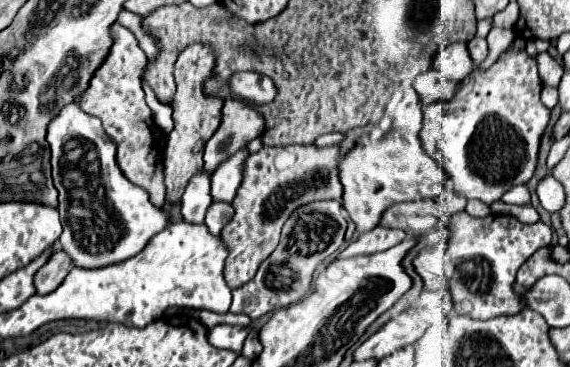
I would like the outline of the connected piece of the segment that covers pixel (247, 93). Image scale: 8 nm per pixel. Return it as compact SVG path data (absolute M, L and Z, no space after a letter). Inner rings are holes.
M235 73L235 77L229 77L229 89L239 99L251 101L255 105L271 103L277 93L273 81L259 73Z

